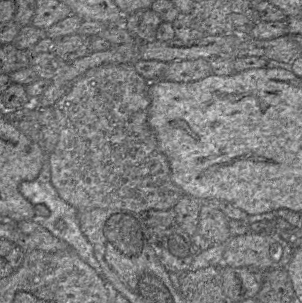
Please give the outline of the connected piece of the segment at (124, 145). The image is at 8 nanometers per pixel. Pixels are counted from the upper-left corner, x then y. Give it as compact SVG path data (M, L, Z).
M133 64L103 65L87 71L77 79L71 89L61 97L52 107L58 122L58 142L52 153L49 154L51 166L51 183L59 196L78 212L90 209L119 209L134 213L143 213L147 210L168 210L173 208L180 197L182 190L173 182L171 169L166 156L159 150L154 132L148 122L150 98L148 95L149 82L137 73Z

